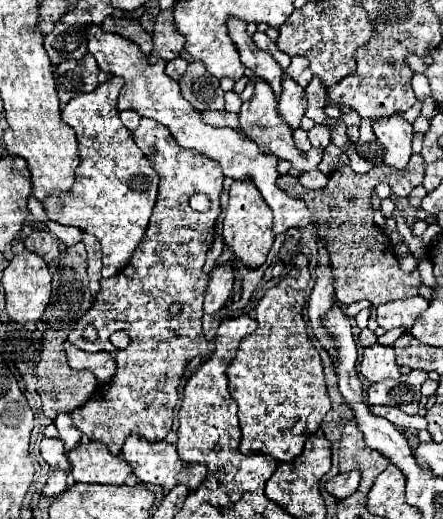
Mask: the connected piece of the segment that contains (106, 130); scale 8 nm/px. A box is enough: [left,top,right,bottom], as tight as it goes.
[44,77,158,278]

